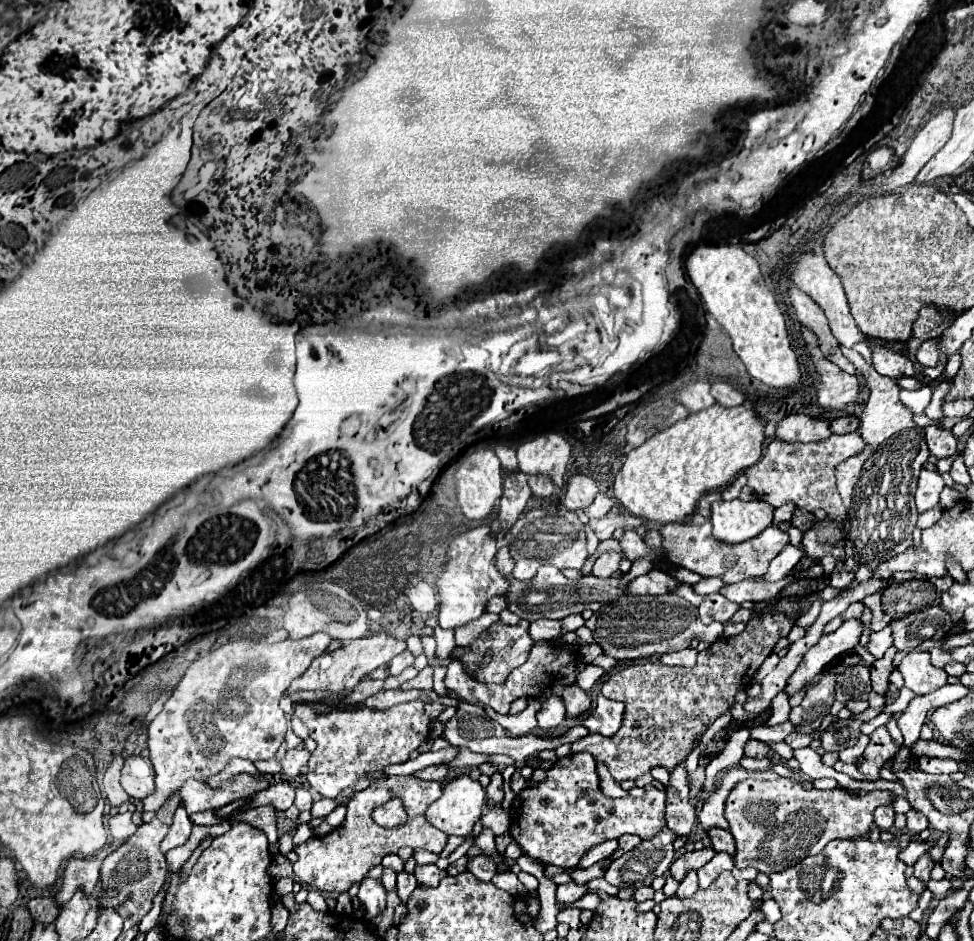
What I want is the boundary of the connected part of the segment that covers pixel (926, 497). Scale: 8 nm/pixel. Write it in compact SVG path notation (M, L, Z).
M922 468L920 478L918 478L918 488L916 488L916 508L918 512L926 512L938 504L938 496L944 488L944 480L938 472L930 472Z

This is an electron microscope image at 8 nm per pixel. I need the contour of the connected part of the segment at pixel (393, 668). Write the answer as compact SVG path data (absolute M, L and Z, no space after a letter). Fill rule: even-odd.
M404 650L402 654L398 654L398 656L392 658L392 662L390 662L390 674L398 676L408 664L414 664L414 656L412 656L410 650Z

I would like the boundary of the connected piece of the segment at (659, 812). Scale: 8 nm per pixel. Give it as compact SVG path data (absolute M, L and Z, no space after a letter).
M570 754L560 758L548 772L546 778L530 788L524 788L510 806L510 836L518 842L522 852L532 860L542 864L554 864L564 870L576 868L578 860L596 844L606 840L616 840L622 834L636 834L642 840L652 838L664 828L664 792L656 790L652 784L644 786L644 796L640 798L606 798L598 788L598 774L596 774L596 760L592 754Z

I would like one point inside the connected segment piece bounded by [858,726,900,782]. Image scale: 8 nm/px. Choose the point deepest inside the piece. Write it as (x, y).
(881, 748)

